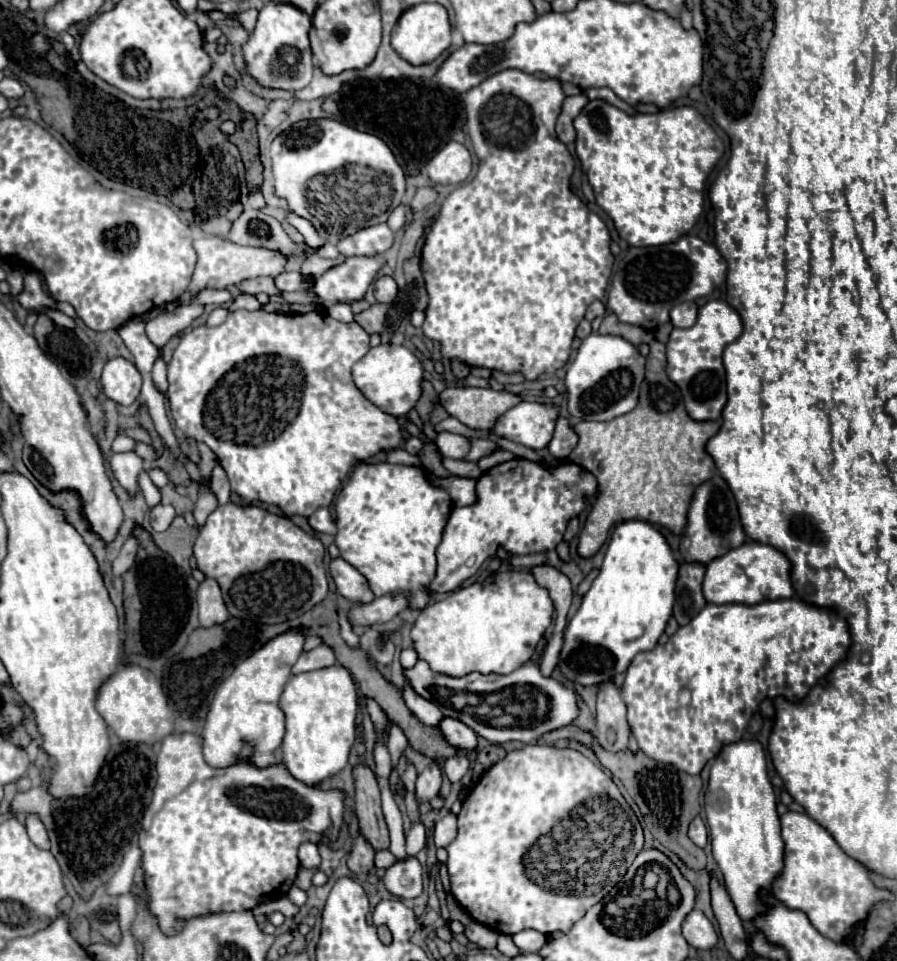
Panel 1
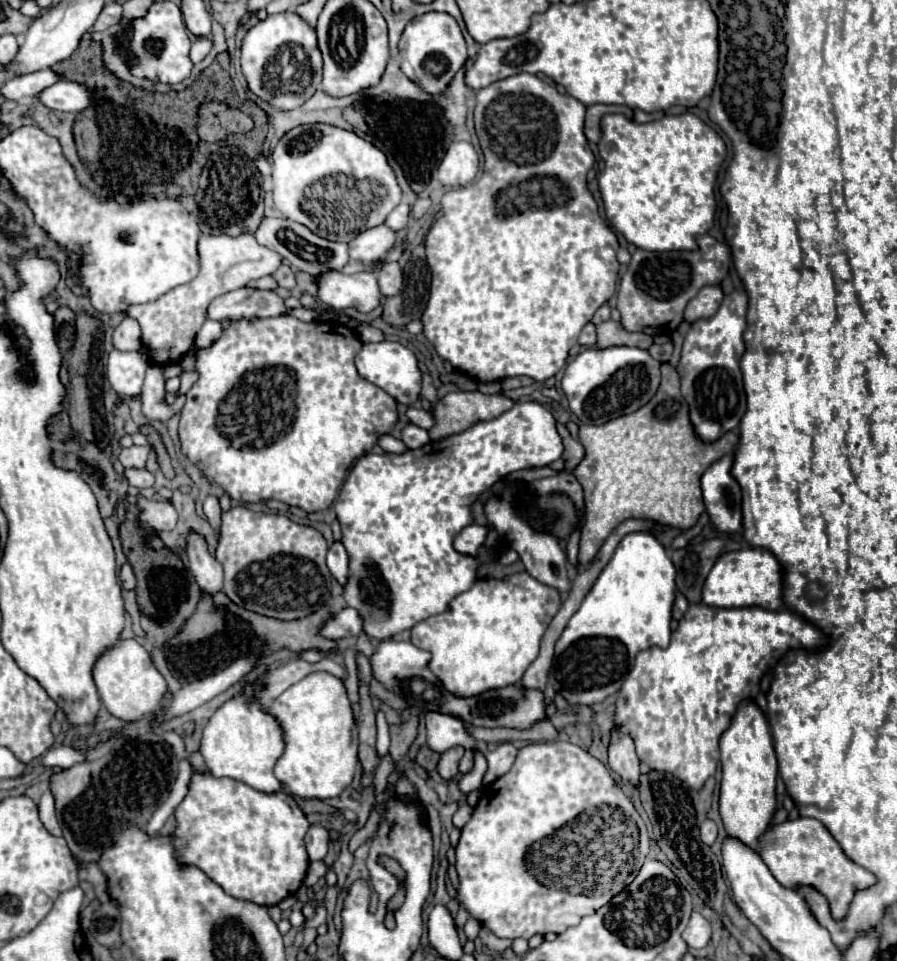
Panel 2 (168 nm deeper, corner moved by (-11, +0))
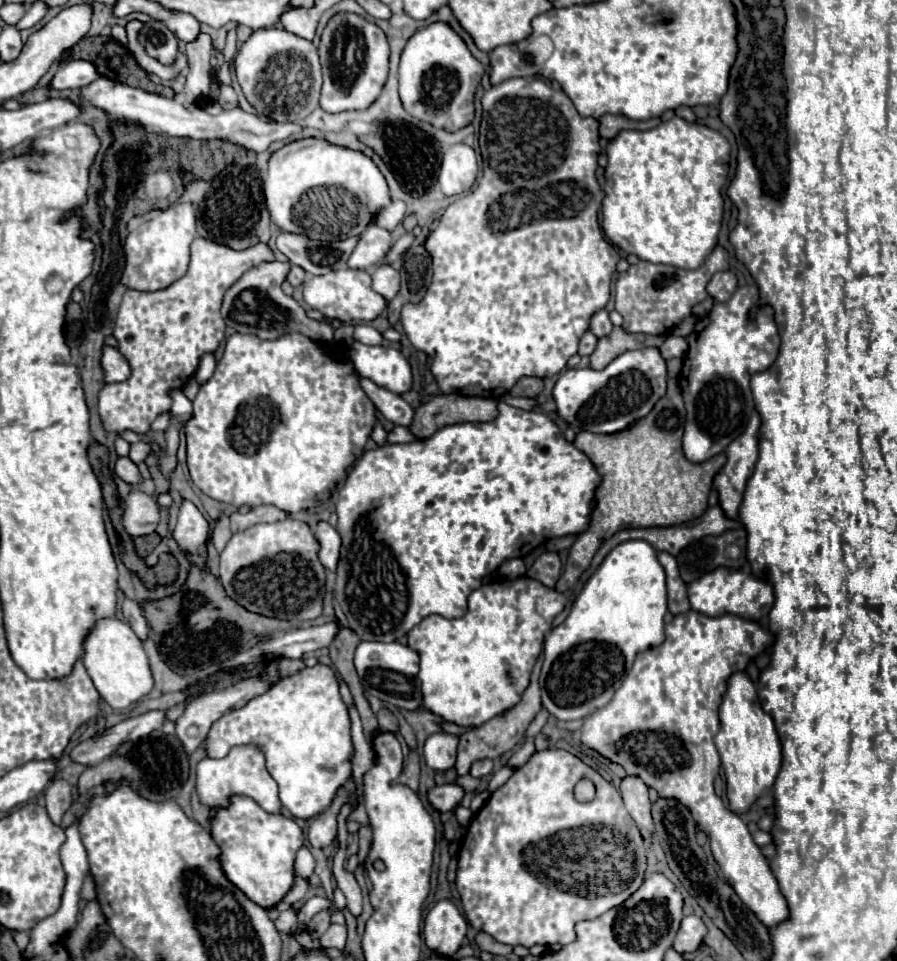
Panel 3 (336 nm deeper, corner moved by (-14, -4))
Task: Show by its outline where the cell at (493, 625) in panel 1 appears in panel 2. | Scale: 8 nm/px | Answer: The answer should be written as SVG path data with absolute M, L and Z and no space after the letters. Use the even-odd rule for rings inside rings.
M528 572L510 574L502 580L496 580L496 578L476 580L470 590L458 594L450 602L450 610L418 622L412 628L410 642L432 654L432 660L428 666L442 680L444 688L448 688L450 692L458 696L476 696L490 688L504 688L522 678L528 664L536 660L538 650L540 650L540 640L548 624L556 616L560 604L562 600L560 600L558 590L538 582Z

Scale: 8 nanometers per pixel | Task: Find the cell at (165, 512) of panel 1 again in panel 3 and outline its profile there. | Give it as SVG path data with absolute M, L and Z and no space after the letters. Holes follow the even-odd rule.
M131 490L123 500L123 526L131 536L155 532L159 524L159 504L141 490Z

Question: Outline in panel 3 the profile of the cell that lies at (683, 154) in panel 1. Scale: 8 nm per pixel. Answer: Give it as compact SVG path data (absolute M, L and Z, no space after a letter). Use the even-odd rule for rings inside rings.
M675 116L663 124L659 124L657 128L645 130L645 132L637 132L637 130L623 130L619 132L617 138L613 138L607 144L607 170L605 170L605 200L603 200L603 232L607 234L607 238L619 246L621 250L625 250L627 254L635 254L639 260L647 260L653 264L667 264L667 266L675 266L675 268L699 268L703 264L703 260L711 254L711 250L717 246L717 236L719 236L719 228L721 228L721 218L723 218L723 196L721 196L721 188L725 184L727 172L729 172L729 142L715 130L707 128L707 126L699 126L699 124L689 124L683 118Z

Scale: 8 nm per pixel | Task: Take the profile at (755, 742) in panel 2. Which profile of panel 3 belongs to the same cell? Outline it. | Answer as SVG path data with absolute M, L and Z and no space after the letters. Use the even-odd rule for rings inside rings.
M735 672L727 680L727 690L719 706L721 728L715 736L715 746L721 752L721 766L727 780L727 798L733 812L745 812L761 794L769 790L781 768L781 742L775 724L761 710L757 690L745 672Z

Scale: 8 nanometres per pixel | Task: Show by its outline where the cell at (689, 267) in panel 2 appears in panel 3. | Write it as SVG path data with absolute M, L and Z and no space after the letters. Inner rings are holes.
M715 246L711 256L695 268L681 270L665 264L637 262L629 270L621 272L615 284L615 310L623 316L623 328L627 332L643 334L669 334L683 318L691 316L691 308L703 302L707 294L707 282L719 270L727 270L727 252L723 246Z

